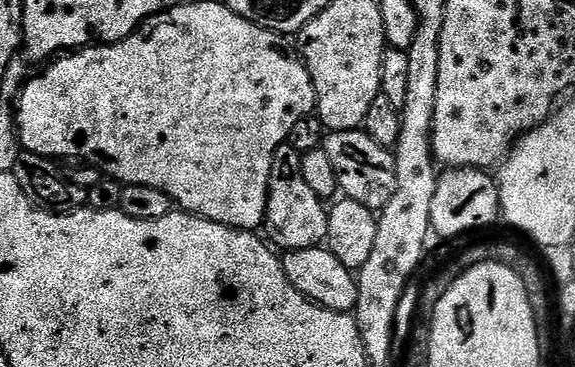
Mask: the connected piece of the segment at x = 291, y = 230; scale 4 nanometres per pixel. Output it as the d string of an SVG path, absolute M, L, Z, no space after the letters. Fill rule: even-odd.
M284 144L277 148L277 152L273 152L271 161L265 238L272 247L283 252L321 246L327 240L328 207L324 199L319 198L313 188L309 188L309 183L301 172L302 159L303 155L297 152L297 148Z

